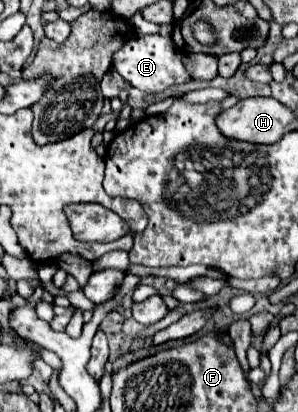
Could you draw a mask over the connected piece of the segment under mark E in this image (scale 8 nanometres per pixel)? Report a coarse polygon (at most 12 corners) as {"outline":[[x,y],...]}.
{"outline":[[142,35],[112,67],[136,89],[160,93],[190,81],[170,37]]}

